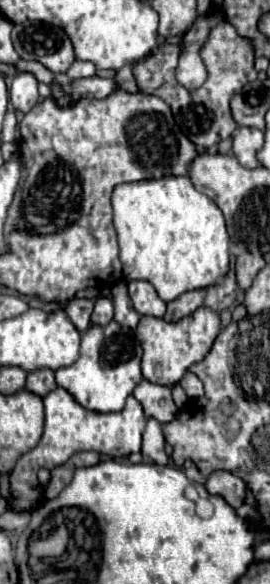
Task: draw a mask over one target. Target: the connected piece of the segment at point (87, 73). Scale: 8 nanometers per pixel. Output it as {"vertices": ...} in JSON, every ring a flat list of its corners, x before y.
{"vertices":[[75,61,73,65,71,65,71,69,67,71,67,75,71,77,71,79,81,79,81,77,91,77,93,73,97,73,97,69,95,69,95,65,91,63,91,61]]}

